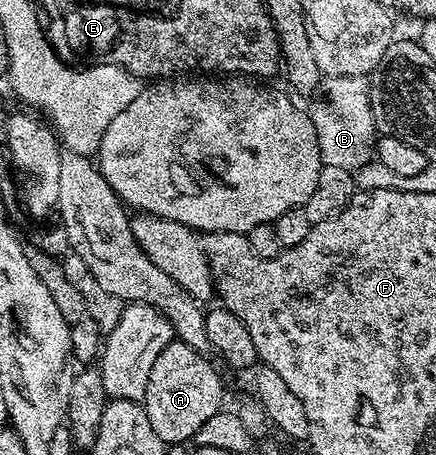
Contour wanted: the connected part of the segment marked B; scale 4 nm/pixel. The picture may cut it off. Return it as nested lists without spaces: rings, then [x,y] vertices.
[[[367,76],[323,78],[320,95],[326,100],[309,112],[316,129],[316,141],[323,164],[357,172],[358,168],[373,160],[376,155],[376,132],[372,105],[370,104],[370,80]]]

